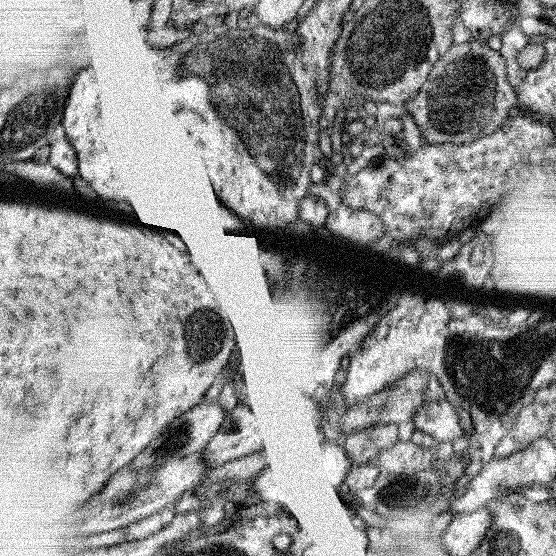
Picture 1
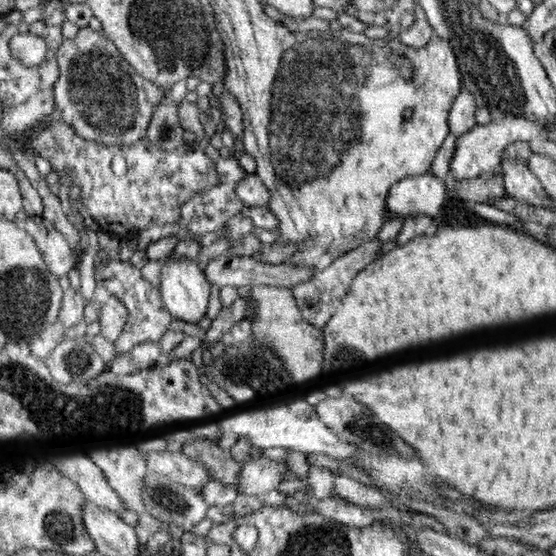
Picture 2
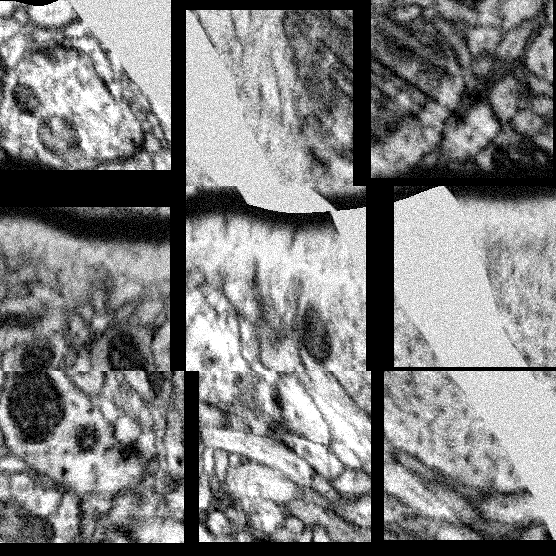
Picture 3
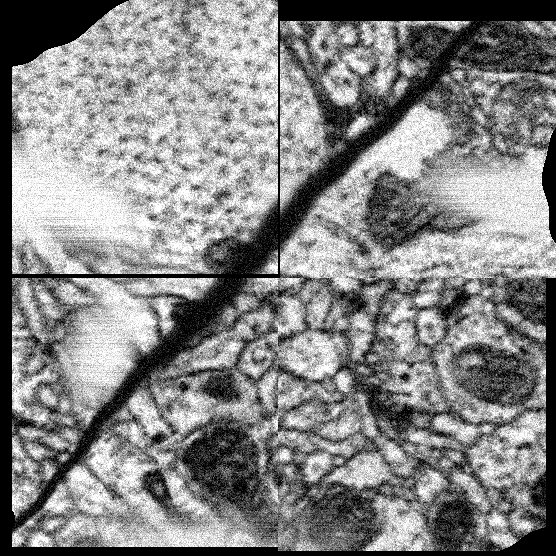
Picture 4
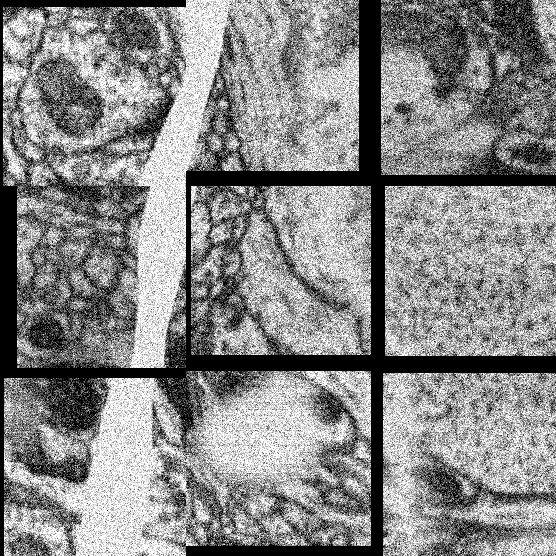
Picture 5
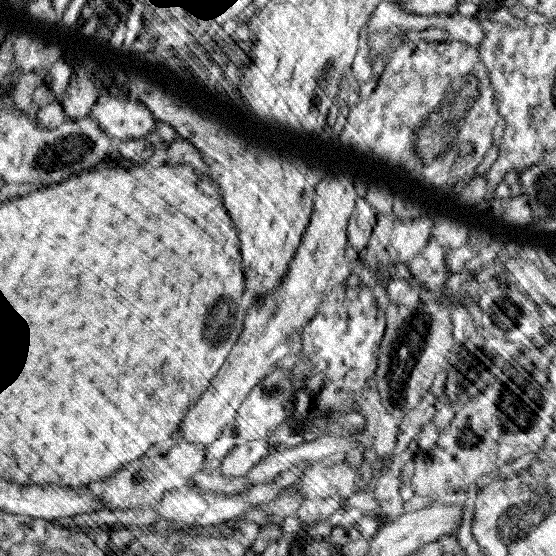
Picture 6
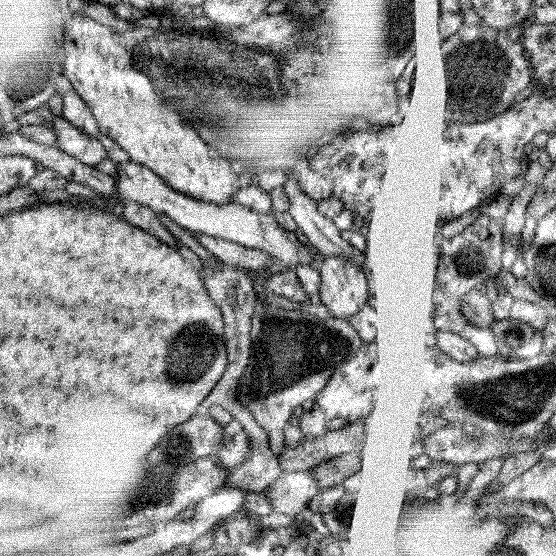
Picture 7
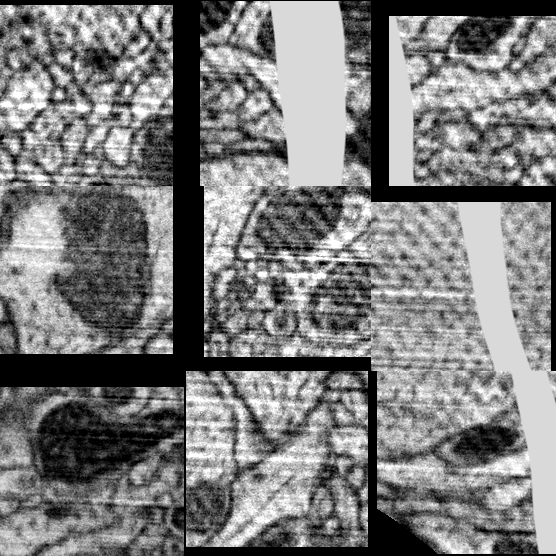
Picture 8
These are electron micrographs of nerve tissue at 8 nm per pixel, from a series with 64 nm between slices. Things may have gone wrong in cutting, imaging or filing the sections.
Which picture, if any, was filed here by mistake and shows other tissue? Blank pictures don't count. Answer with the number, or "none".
none

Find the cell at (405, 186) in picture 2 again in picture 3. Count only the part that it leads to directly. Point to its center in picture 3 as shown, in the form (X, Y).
(467, 139)

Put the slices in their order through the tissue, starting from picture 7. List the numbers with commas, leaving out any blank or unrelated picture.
7, 1, 2, 8, 4, 5, 6, 3

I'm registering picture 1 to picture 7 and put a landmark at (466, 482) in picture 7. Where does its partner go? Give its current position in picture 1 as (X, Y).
(458, 463)

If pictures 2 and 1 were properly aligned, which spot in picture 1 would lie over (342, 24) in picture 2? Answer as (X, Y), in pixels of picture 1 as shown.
(238, 21)

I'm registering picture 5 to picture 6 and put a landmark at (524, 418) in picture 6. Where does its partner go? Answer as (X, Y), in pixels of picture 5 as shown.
(16, 446)

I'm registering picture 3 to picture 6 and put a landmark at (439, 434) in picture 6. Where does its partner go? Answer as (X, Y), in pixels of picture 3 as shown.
(119, 436)

